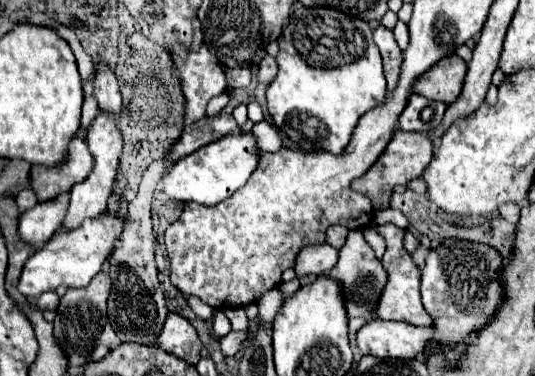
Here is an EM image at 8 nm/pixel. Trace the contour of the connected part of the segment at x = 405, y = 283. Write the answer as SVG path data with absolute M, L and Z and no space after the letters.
M380 224L376 226L376 232L386 240L386 254L382 258L382 266L388 272L388 282L380 294L376 316L382 320L408 322L412 326L432 326L432 318L428 316L428 312L420 302L420 268L412 262L410 254L406 254L406 248L402 246L404 230L394 224Z

